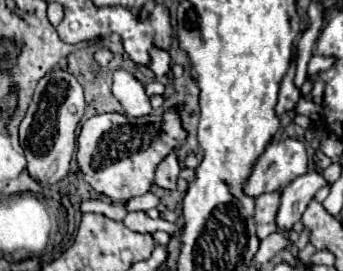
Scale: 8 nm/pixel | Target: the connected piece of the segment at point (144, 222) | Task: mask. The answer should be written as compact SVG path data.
M134 211L134 213L126 213L126 217L122 219L122 223L128 227L128 229L132 229L132 231L138 231L138 233L151 233L153 234L155 231L162 230L170 235L179 236L179 232L181 231L184 221L180 218L175 223L170 223L162 218L159 219L150 219L146 213L142 213L142 211Z

